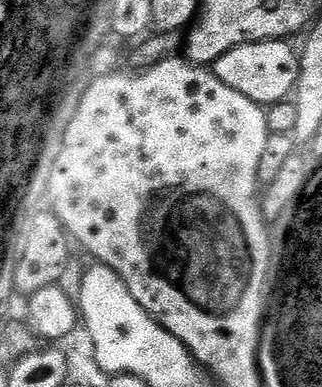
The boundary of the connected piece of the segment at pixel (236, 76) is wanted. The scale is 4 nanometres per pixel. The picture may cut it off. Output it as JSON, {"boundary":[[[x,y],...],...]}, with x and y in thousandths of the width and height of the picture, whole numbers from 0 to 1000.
{"boundary":[[[894,101],[882,103],[807,103],[776,114],[745,114],[693,150],[680,150],[658,165],[655,181],[680,202],[680,212],[705,212],[717,233],[742,233],[780,253],[780,264],[814,274],[860,269],[873,258],[901,256],[913,245],[935,178],[935,150],[925,127],[907,124]]]}

